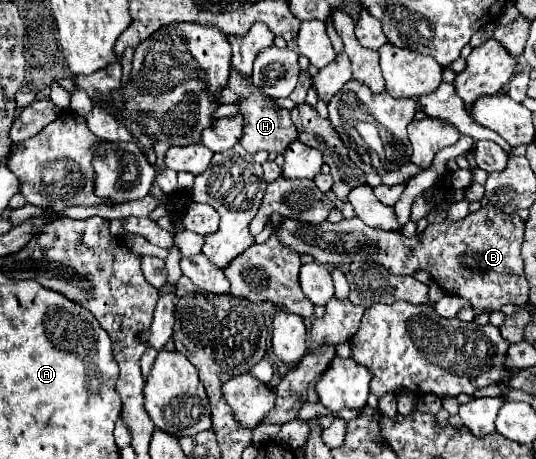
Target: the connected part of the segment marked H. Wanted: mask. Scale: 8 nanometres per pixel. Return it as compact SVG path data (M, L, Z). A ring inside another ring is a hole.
M231 68L229 84L225 84L225 88L221 90L217 104L219 106L221 104L237 104L239 106L239 116L245 120L245 128L243 128L243 136L241 136L239 144L245 150L249 150L251 154L255 154L259 150L281 154L297 138L297 130L289 118L289 110L277 106L277 102L273 98L265 96L261 92L261 88L257 88L249 76L241 76L239 72L233 72L233 68Z

